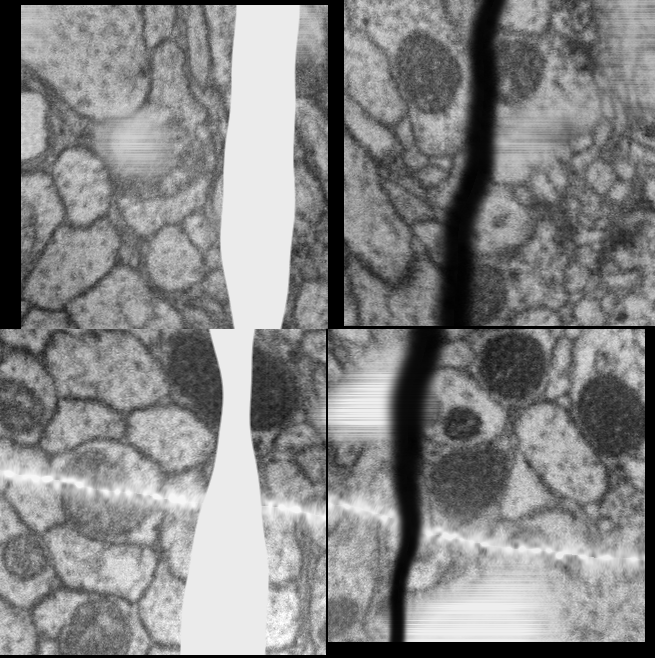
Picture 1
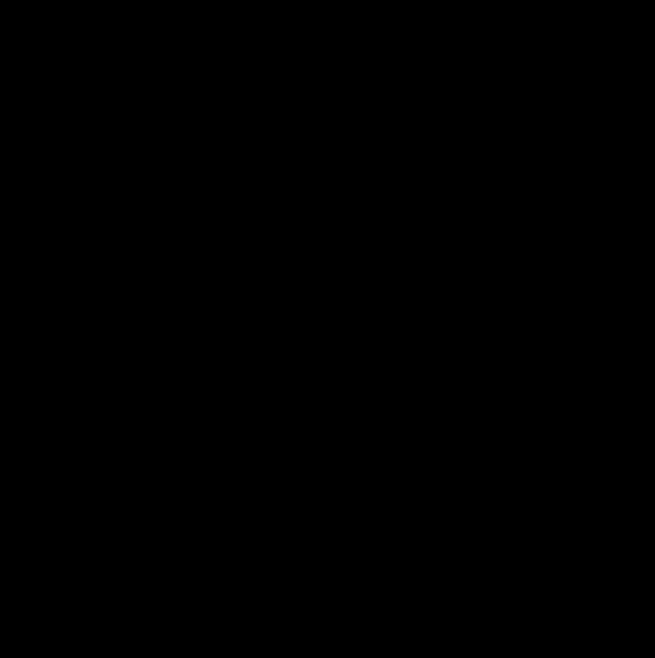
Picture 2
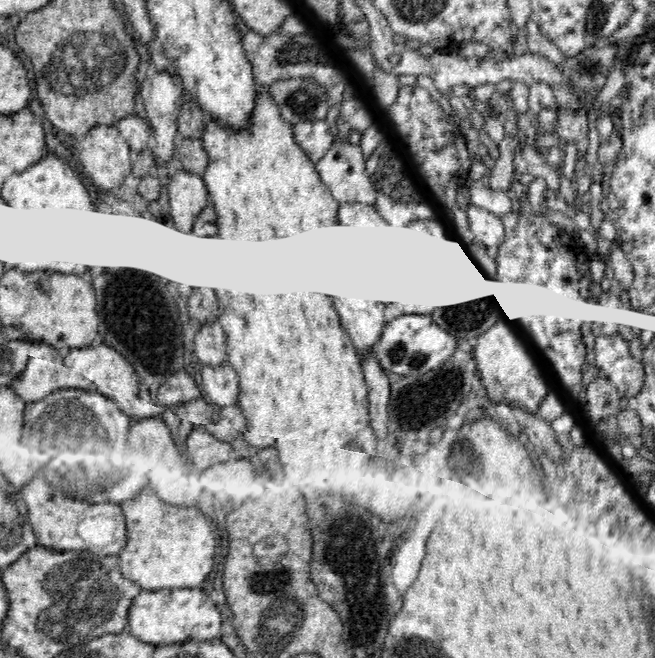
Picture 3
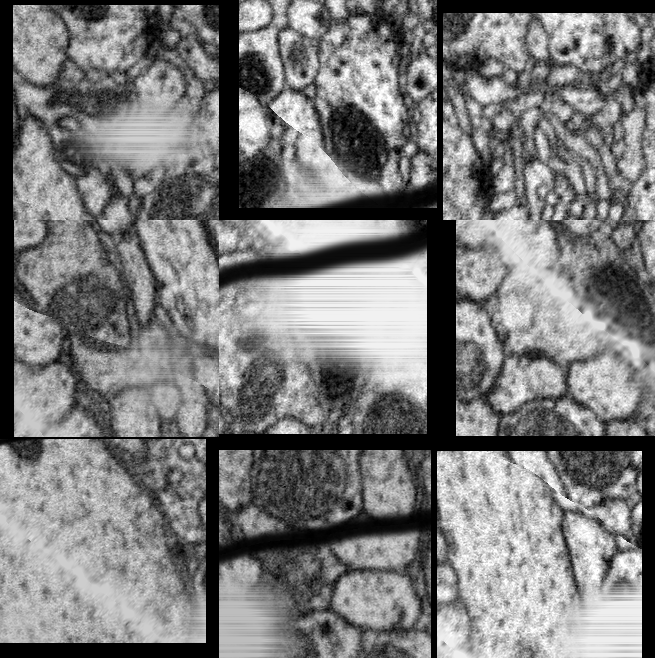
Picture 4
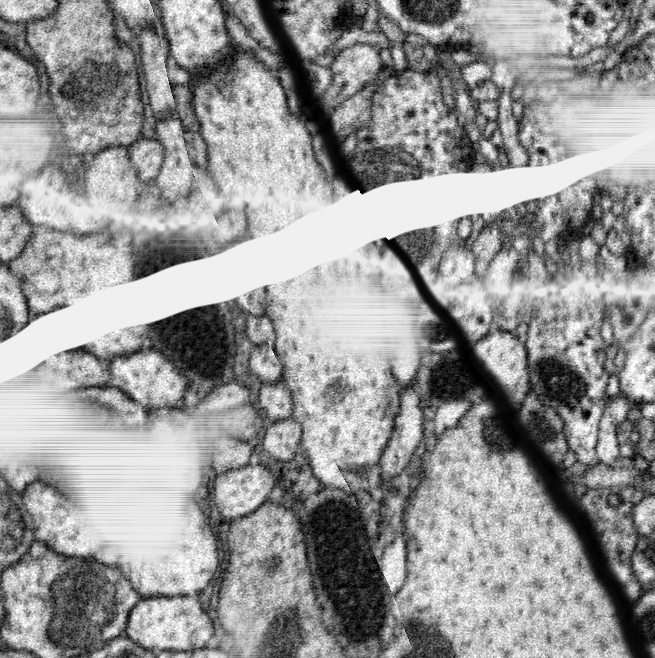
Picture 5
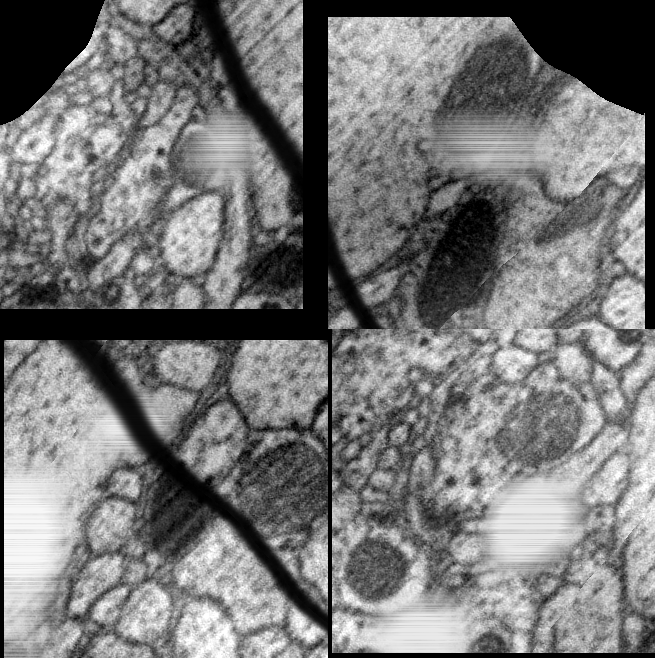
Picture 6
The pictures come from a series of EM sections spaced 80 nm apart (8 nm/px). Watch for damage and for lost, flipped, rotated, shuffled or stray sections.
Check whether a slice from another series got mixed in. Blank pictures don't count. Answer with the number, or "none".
none

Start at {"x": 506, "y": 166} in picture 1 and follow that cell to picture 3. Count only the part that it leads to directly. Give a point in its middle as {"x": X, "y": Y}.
{"x": 387, "y": 85}

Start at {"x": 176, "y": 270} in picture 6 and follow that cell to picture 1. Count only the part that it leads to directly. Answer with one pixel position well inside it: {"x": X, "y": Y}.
{"x": 550, "y": 439}

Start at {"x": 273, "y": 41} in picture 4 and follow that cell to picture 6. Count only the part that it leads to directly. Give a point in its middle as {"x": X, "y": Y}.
{"x": 538, "y": 329}

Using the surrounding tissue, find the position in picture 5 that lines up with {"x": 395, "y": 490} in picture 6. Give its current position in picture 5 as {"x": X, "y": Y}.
{"x": 461, "y": 70}

